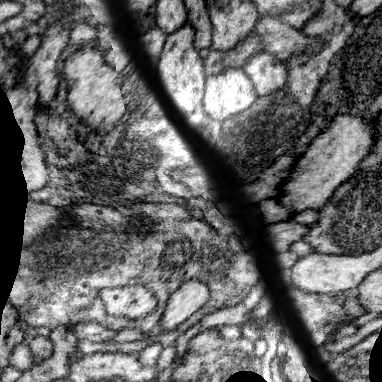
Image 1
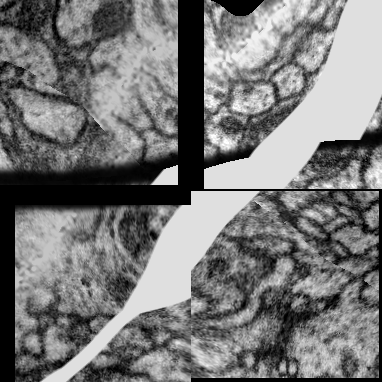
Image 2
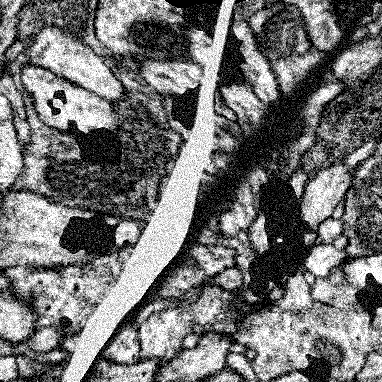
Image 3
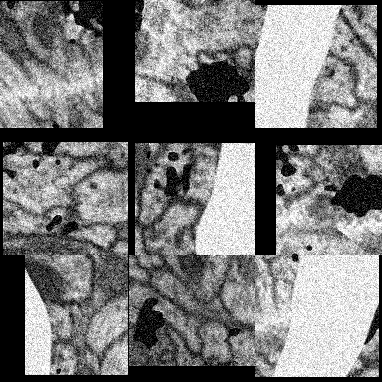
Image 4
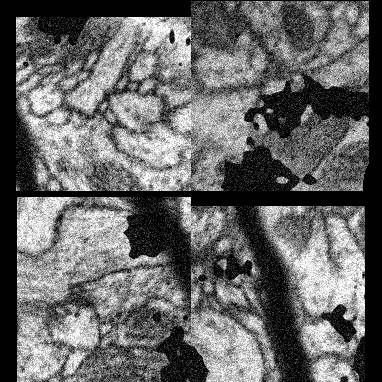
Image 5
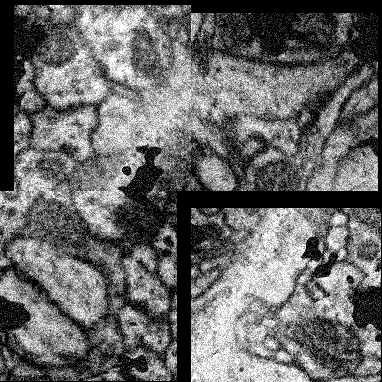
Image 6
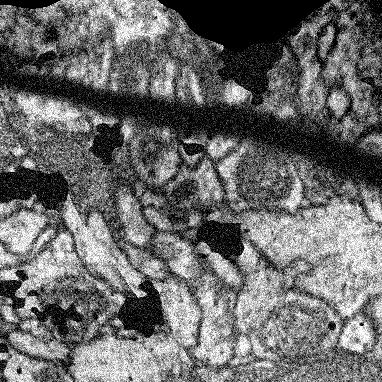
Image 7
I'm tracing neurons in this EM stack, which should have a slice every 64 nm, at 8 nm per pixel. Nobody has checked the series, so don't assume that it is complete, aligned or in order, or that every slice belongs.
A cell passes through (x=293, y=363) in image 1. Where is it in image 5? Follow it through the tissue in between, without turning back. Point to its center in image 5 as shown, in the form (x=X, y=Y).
(x=89, y=163)

